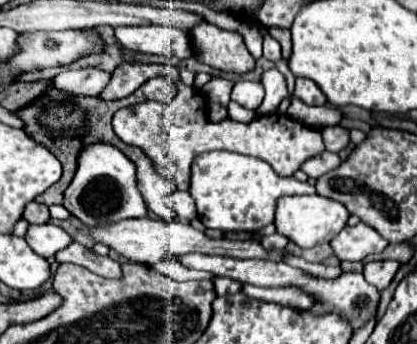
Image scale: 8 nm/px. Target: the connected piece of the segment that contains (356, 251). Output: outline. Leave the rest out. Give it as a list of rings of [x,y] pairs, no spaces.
[[[358,223],[354,227],[344,227],[342,233],[330,241],[330,245],[340,261],[362,261],[372,253],[382,253],[388,241],[382,239],[372,227]]]

